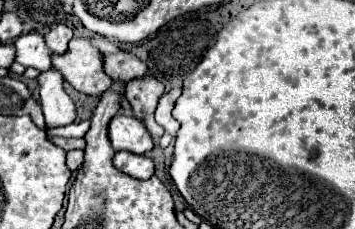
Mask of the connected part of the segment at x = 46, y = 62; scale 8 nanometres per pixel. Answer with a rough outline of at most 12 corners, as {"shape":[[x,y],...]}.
{"shape":[[36,31],[16,39],[16,61],[48,71],[50,49]]}

